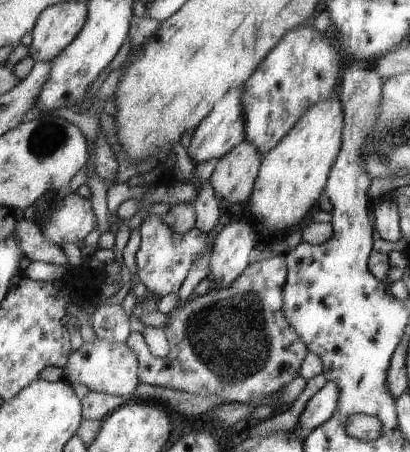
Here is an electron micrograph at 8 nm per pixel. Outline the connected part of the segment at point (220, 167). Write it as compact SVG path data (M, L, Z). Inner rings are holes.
M246 140L222 156L209 177L218 197L228 203L247 201L253 193L252 185L256 185L262 157L256 145Z

